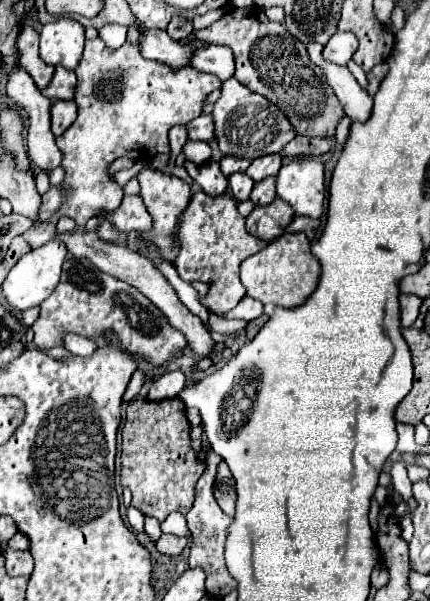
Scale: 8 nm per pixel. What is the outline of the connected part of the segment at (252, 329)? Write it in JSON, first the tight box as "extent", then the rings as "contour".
{"extent":[246,314,268,340],"contour":[[[262,314],[260,318],[254,318],[254,320],[248,322],[248,326],[246,326],[246,336],[248,336],[248,340],[252,340],[252,338],[258,334],[258,330],[266,324],[266,320],[268,320],[268,314]]]}

